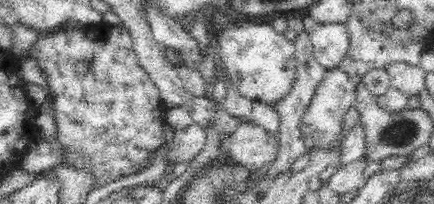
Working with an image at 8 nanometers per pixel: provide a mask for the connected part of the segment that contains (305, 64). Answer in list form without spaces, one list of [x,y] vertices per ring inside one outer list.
[[[302,31],[297,34],[296,40],[294,41],[294,48],[297,60],[296,82],[294,82],[290,92],[275,104],[275,110],[280,115],[280,124],[276,134],[278,138],[277,156],[270,166],[273,175],[290,170],[298,156],[310,152],[310,149],[306,146],[306,143],[304,143],[300,122],[306,108],[310,106],[310,102],[312,98],[314,98],[318,84],[322,82],[325,74],[324,68],[322,68],[322,65],[314,56],[313,46],[308,37],[308,33]]]

